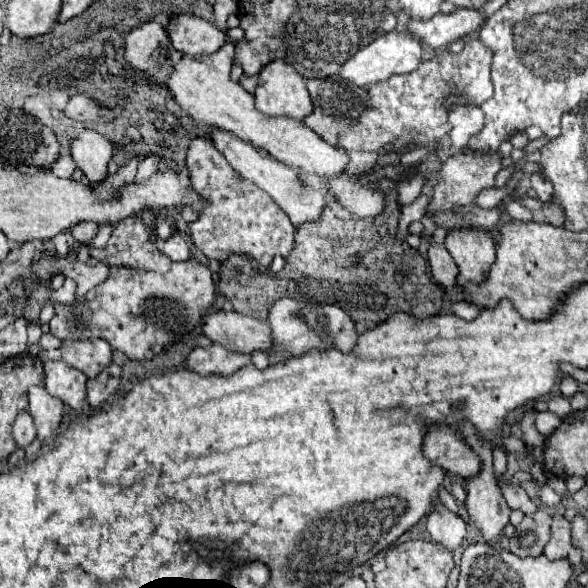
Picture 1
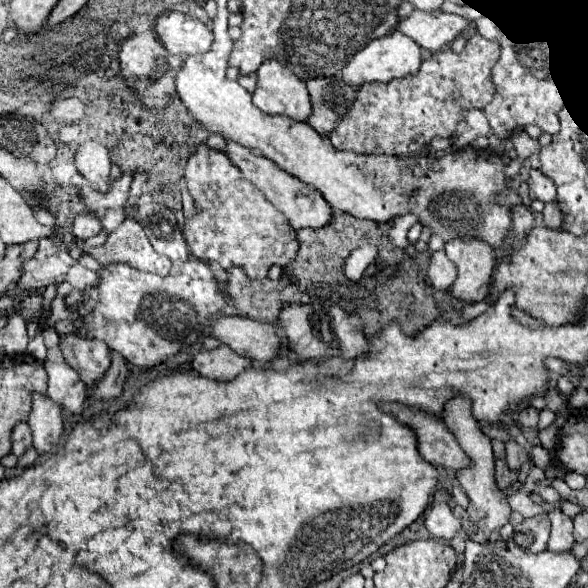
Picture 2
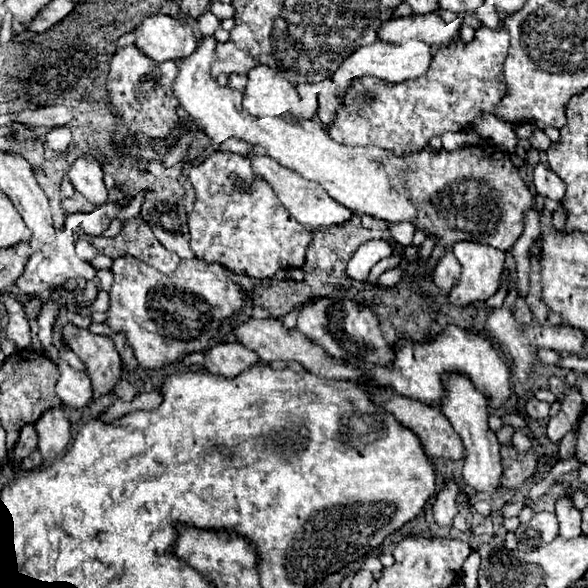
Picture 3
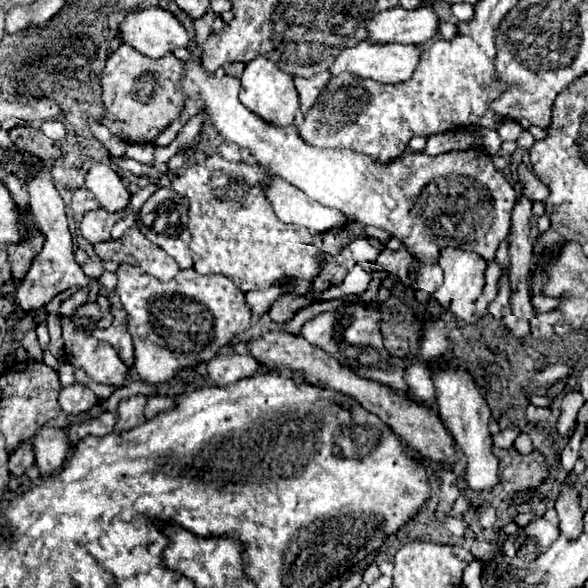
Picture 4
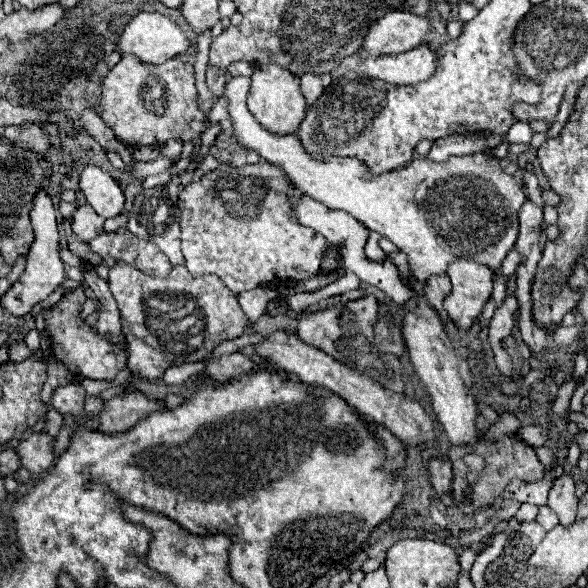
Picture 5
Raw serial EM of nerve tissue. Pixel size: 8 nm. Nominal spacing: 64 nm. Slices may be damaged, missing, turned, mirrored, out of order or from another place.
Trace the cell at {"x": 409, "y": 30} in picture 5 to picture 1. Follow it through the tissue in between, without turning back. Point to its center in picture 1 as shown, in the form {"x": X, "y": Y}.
{"x": 443, "y": 29}

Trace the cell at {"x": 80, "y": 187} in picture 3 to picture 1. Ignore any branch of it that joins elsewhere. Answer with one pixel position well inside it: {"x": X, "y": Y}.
{"x": 92, "y": 153}

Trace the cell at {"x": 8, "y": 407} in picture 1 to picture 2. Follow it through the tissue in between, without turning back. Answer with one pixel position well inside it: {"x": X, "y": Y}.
{"x": 10, "y": 401}

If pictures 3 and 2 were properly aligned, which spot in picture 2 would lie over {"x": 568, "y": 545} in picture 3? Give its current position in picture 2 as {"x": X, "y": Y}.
{"x": 560, "y": 549}

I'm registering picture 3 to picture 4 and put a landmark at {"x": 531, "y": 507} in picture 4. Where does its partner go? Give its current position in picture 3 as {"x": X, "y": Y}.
{"x": 531, "y": 500}

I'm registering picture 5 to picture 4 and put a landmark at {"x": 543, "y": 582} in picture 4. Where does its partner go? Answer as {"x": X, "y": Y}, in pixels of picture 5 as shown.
{"x": 535, "y": 579}

